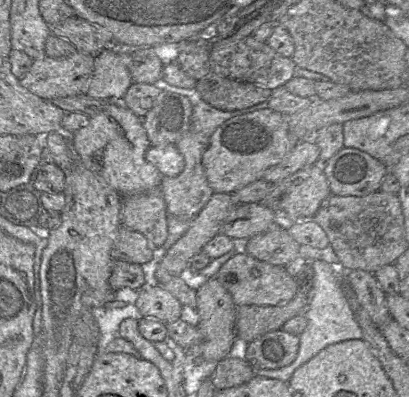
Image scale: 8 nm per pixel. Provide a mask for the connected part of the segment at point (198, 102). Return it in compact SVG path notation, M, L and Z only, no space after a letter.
M194 98L191 131L211 136L228 119L265 108L267 108L267 101L243 109L222 111L200 98Z

